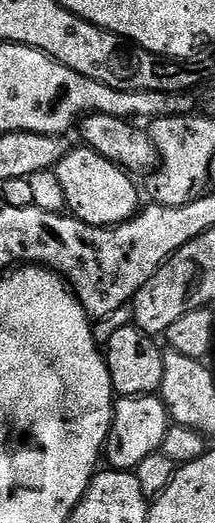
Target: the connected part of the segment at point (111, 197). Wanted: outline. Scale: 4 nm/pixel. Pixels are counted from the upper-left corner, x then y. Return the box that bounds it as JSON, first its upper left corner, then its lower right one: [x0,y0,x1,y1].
[56,144,139,228]

